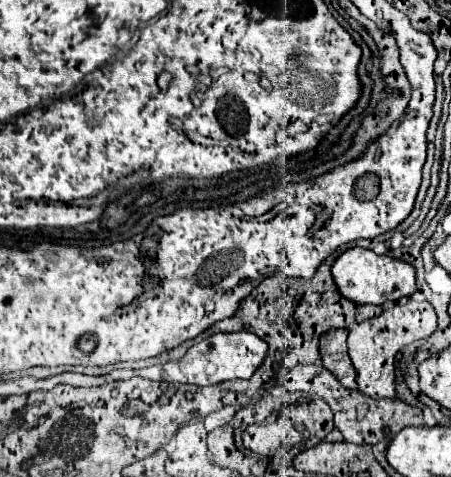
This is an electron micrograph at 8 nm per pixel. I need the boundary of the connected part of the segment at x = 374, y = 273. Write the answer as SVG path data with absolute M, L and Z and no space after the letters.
M350 247L332 265L334 283L348 301L360 303L360 305L382 305L384 301L392 299L398 301L402 297L412 295L416 287L416 269L400 259L394 259L390 255L376 255L372 249L362 247Z

